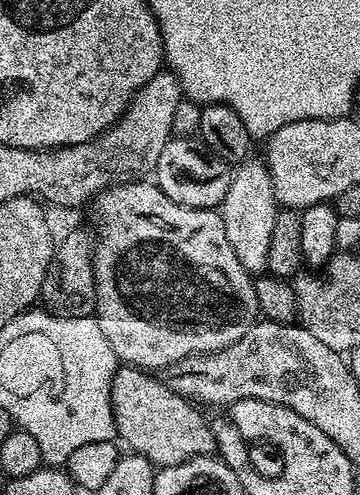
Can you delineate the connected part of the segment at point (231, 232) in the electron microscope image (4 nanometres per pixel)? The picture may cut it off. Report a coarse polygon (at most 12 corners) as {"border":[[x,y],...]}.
{"border":[[268,164],[235,167],[218,212],[238,264],[268,269],[278,213]]}

